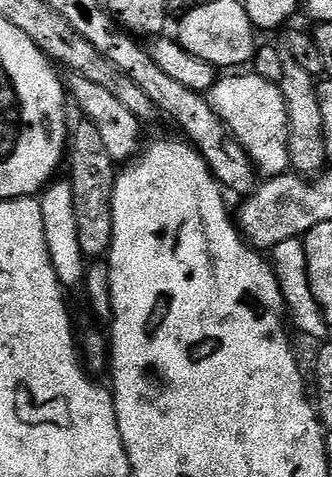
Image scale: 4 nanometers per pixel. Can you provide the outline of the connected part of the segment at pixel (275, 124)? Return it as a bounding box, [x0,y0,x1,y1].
[208,73,290,177]

